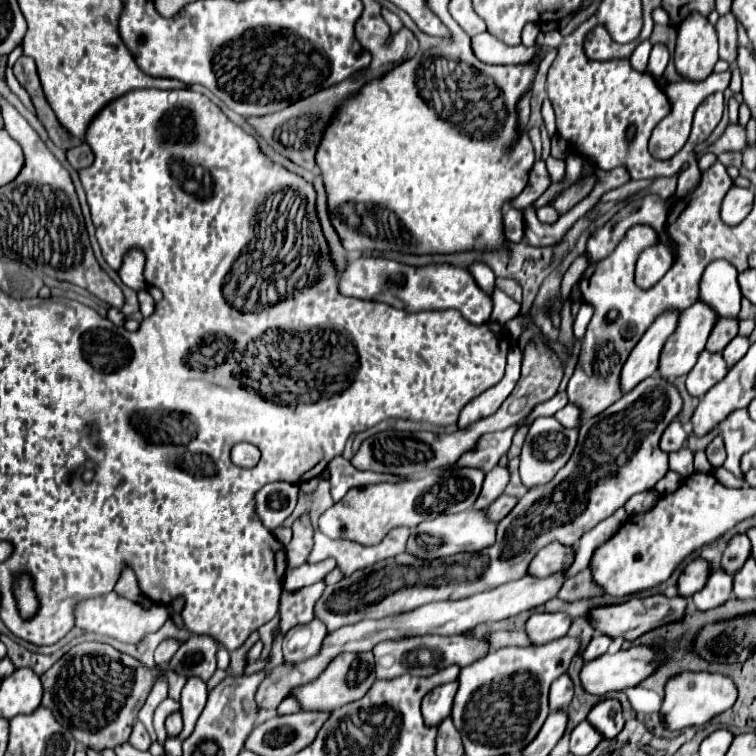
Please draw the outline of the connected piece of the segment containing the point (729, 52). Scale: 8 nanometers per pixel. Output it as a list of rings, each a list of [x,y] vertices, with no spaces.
[[[731,13],[721,15],[715,29],[717,29],[717,37],[719,37],[719,59],[733,65],[735,57],[737,57],[737,23],[735,23],[735,17]]]

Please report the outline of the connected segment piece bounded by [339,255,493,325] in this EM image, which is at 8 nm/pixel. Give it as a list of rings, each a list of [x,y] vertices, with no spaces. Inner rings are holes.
[[[385,257],[349,259],[347,267],[339,275],[339,293],[345,297],[357,297],[367,301],[381,301],[405,311],[427,311],[427,309],[459,309],[463,317],[475,325],[487,323],[493,311],[491,297],[475,283],[473,275],[465,267],[441,263],[413,267]],[[423,279],[429,279],[429,287],[423,289]]]

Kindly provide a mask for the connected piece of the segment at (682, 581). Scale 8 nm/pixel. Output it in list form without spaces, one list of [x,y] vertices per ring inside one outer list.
[[[693,559],[687,563],[687,567],[683,569],[683,573],[677,579],[677,589],[679,589],[681,597],[693,595],[693,593],[697,593],[697,589],[701,589],[701,585],[705,585],[705,581],[709,577],[707,575],[709,565],[711,563],[703,561],[703,559]]]

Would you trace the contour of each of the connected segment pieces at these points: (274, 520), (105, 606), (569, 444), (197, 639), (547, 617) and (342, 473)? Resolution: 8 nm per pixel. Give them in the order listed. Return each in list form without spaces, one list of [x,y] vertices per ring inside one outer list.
[[[287,481],[267,483],[257,495],[257,515],[267,529],[277,529],[293,513],[299,495],[299,485]]]
[[[107,593],[103,597],[83,599],[75,605],[73,615],[75,615],[75,627],[79,627],[87,633],[109,635],[109,637],[123,641],[123,643],[139,643],[147,633],[155,633],[169,619],[169,611],[165,605],[153,603],[151,609],[143,609],[133,601],[119,597],[117,593]]]
[[[541,417],[533,421],[523,443],[523,451],[521,451],[521,465],[519,465],[521,481],[527,487],[549,483],[555,477],[555,473],[569,461],[575,449],[575,443],[577,443],[577,429],[565,429],[555,417]]]
[[[191,635],[185,645],[177,649],[173,659],[161,665],[161,669],[163,673],[167,673],[167,669],[175,669],[179,675],[197,675],[207,681],[217,669],[217,649],[219,643],[211,635]]]
[[[533,613],[525,625],[525,631],[533,645],[545,645],[565,637],[569,627],[571,617],[567,613]]]
[[[335,457],[329,463],[329,483],[331,483],[331,497],[335,503],[339,503],[347,489],[351,487],[361,487],[361,485],[369,485],[369,483],[379,483],[379,481],[399,481],[393,475],[381,475],[381,473],[373,473],[373,471],[359,471],[355,469],[347,459],[343,457]]]

